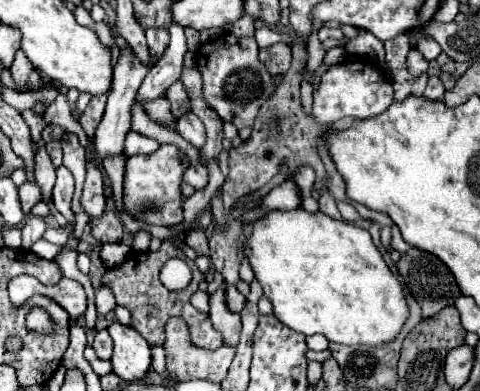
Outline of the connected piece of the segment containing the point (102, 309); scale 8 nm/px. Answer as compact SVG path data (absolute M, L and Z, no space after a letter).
M102 286L98 288L98 292L96 292L96 308L98 308L100 316L104 316L104 314L108 314L110 310L116 308L114 292L110 292L110 288L102 288Z

